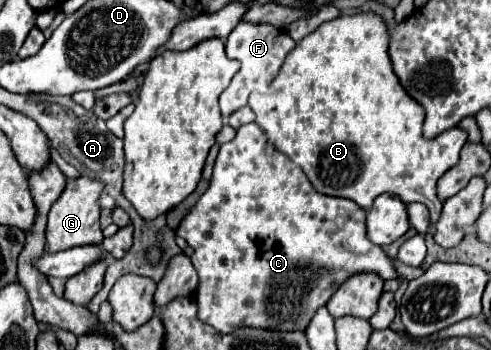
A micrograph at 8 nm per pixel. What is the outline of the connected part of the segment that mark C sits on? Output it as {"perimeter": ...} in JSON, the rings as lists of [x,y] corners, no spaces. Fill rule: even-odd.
{"perimeter":[[[249,123],[237,129],[237,135],[233,141],[221,145],[221,151],[217,155],[215,167],[213,167],[213,175],[209,181],[207,191],[201,195],[201,199],[197,201],[197,205],[191,209],[191,213],[181,221],[181,225],[175,231],[177,235],[181,235],[189,247],[193,247],[193,255],[191,255],[191,263],[199,273],[199,287],[195,291],[195,301],[197,301],[197,317],[201,321],[205,321],[207,325],[211,325],[215,331],[219,333],[233,333],[235,329],[241,327],[253,327],[253,329],[265,329],[265,331],[305,331],[307,325],[311,323],[313,315],[317,313],[319,307],[323,307],[331,295],[353,275],[357,273],[377,273],[381,279],[399,279],[399,273],[393,265],[393,261],[389,259],[389,255],[373,245],[371,241],[367,241],[367,231],[365,231],[365,211],[357,209],[357,205],[353,201],[341,199],[341,197],[323,197],[323,193],[315,193],[315,189],[311,189],[309,179],[303,175],[303,171],[295,171],[291,161],[275,151],[273,145],[267,143],[265,133],[259,129],[259,125]]]}

